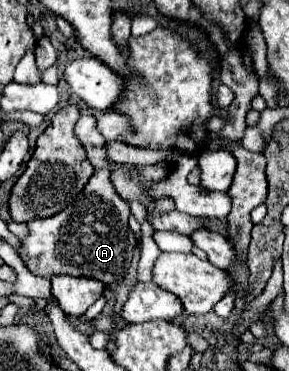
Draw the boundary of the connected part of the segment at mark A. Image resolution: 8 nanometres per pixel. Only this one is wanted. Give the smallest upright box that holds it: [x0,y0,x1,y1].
[20,170,136,284]

